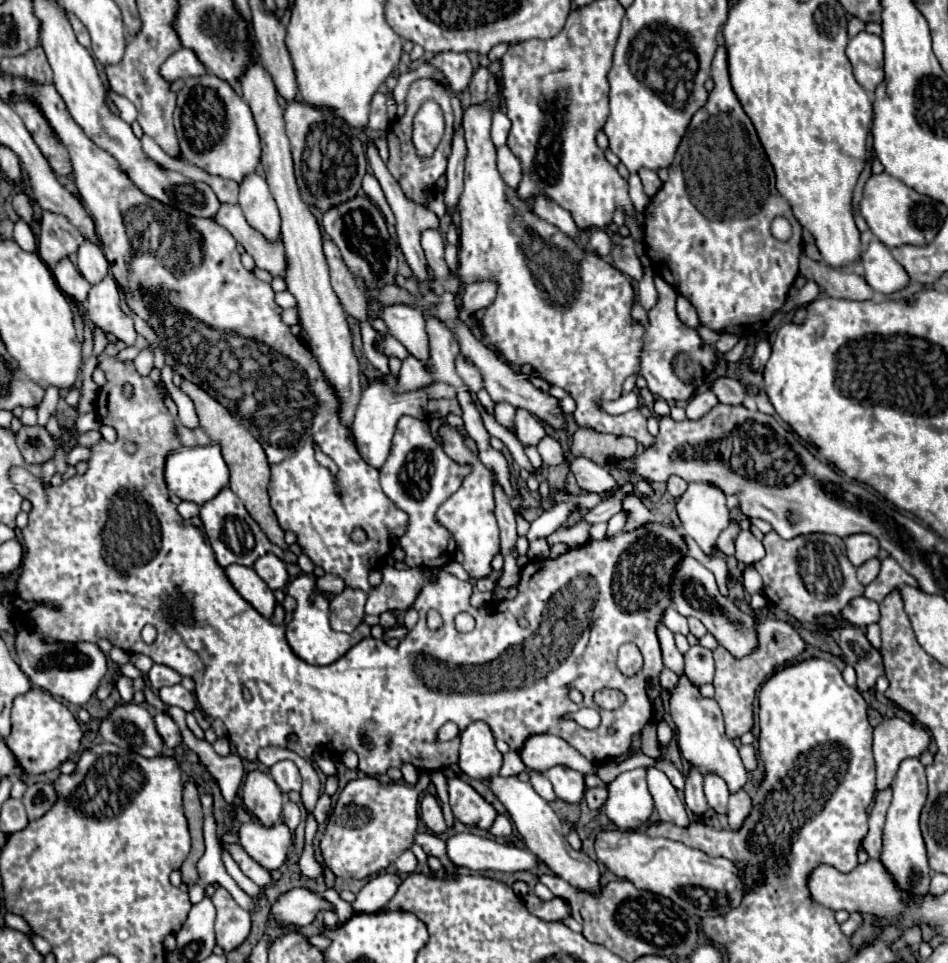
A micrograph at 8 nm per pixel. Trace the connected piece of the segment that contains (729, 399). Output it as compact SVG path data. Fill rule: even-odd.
M720 376L716 378L712 384L710 384L710 390L716 394L716 398L724 404L742 404L744 400L744 388L738 380L734 378L726 378L726 376Z

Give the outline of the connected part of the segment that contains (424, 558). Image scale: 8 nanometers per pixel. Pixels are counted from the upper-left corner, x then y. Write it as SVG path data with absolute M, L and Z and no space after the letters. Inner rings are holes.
M412 416L400 418L396 434L392 438L390 456L384 462L384 468L380 468L380 486L384 494L410 516L408 530L398 540L398 544L406 552L408 566L434 570L446 566L448 560L454 558L456 544L452 540L452 532L448 532L448 528L444 528L442 524L436 524L436 512L440 504L460 488L462 478L468 472L470 466L460 466L448 458L448 454L442 450L440 440L430 432L426 420L418 420ZM408 492L416 492L414 498L408 496Z

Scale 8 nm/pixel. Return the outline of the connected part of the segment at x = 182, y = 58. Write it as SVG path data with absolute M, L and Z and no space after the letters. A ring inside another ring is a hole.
M180 48L176 50L162 66L160 66L160 74L164 80L174 82L178 78L190 78L190 76L200 76L204 74L204 66L198 62L196 54L188 48Z

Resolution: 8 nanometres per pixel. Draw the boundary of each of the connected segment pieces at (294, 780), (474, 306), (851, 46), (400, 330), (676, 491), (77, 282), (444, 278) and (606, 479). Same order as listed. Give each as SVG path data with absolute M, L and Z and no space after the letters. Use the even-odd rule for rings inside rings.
M282 760L278 764L274 764L270 768L270 774L274 778L274 782L278 784L278 788L288 794L288 792L300 792L302 788L302 778L300 778L300 772L298 768L294 766L294 762L290 760Z
M474 282L464 286L462 294L460 294L460 304L458 304L458 312L460 312L460 320L468 320L476 310L486 308L496 296L496 286L492 282Z
M860 32L858 36L850 38L846 46L846 56L852 64L854 78L858 84L872 94L874 88L884 80L884 46L880 36Z
M406 304L388 306L382 312L382 320L390 334L402 342L416 360L428 360L428 332L424 332L426 320L416 308L408 308Z
M670 476L670 480L668 480L666 484L668 484L668 492L670 492L674 498L680 498L680 496L686 492L686 488L688 488L688 482L684 482L684 480L678 478L678 476Z
M60 260L54 268L52 268L52 274L58 282L58 286L68 294L72 296L76 302L84 302L88 298L88 292L90 292L90 284L84 280L84 276L78 272L78 268L68 260Z
M424 230L422 232L422 248L426 252L426 260L428 260L428 268L432 270L434 278L442 282L442 286L450 292L458 292L458 278L452 278L448 272L448 266L444 262L444 238L440 236L438 230Z
M586 458L570 460L570 470L576 476L576 482L582 490L594 492L594 494L606 494L608 498L620 492L620 484L614 480L608 468L592 464Z

